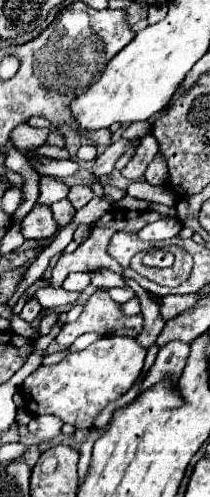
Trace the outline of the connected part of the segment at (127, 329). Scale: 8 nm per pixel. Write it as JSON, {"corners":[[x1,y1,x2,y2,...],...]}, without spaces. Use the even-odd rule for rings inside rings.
{"corners":[[98,290,84,304,80,318,60,328,56,342,60,346,72,346,72,342,86,332,98,332,102,336,122,334,122,336,136,338,140,330,142,330,142,314,130,318,124,316,118,304,108,296,108,292]]}

